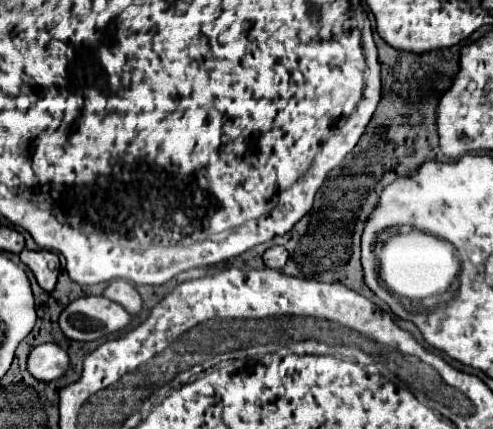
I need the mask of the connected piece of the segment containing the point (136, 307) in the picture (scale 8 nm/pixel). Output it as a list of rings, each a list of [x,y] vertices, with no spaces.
[[[113,281],[109,283],[109,287],[103,291],[103,295],[111,301],[117,301],[121,303],[129,313],[139,313],[141,311],[141,295],[137,293],[135,285],[133,283],[127,283],[127,281]]]

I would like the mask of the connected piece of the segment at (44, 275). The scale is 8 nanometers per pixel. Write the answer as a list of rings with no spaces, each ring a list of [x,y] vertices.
[[[23,249],[23,253],[19,255],[21,263],[25,263],[41,289],[45,291],[53,291],[55,283],[57,283],[57,273],[59,273],[59,257],[51,251],[29,251],[29,249]]]

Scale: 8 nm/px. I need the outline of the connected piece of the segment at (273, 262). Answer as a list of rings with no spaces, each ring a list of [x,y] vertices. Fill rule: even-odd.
[[[271,247],[263,253],[263,261],[265,261],[265,267],[269,269],[283,269],[285,261],[287,261],[287,251],[285,247]]]

